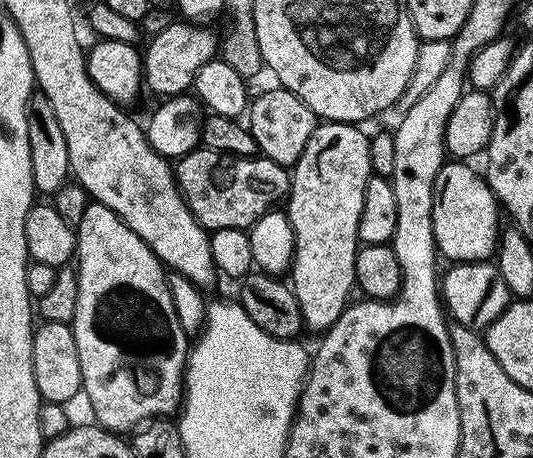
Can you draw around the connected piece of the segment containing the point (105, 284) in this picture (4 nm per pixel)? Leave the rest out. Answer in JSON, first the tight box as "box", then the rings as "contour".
{"box":[70,204,190,435],"contour":[[[89,204],[86,211],[86,219],[82,219],[78,230],[78,262],[80,261],[80,286],[76,289],[76,318],[70,321],[72,334],[78,343],[78,359],[82,363],[82,379],[84,380],[83,396],[88,396],[92,404],[92,413],[95,424],[102,429],[109,429],[117,435],[128,435],[149,423],[159,422],[161,419],[168,419],[171,413],[179,414],[186,400],[186,374],[190,360],[190,338],[188,332],[182,327],[178,319],[178,311],[174,307],[172,292],[168,286],[169,274],[165,266],[154,255],[154,251],[110,207]]]}

